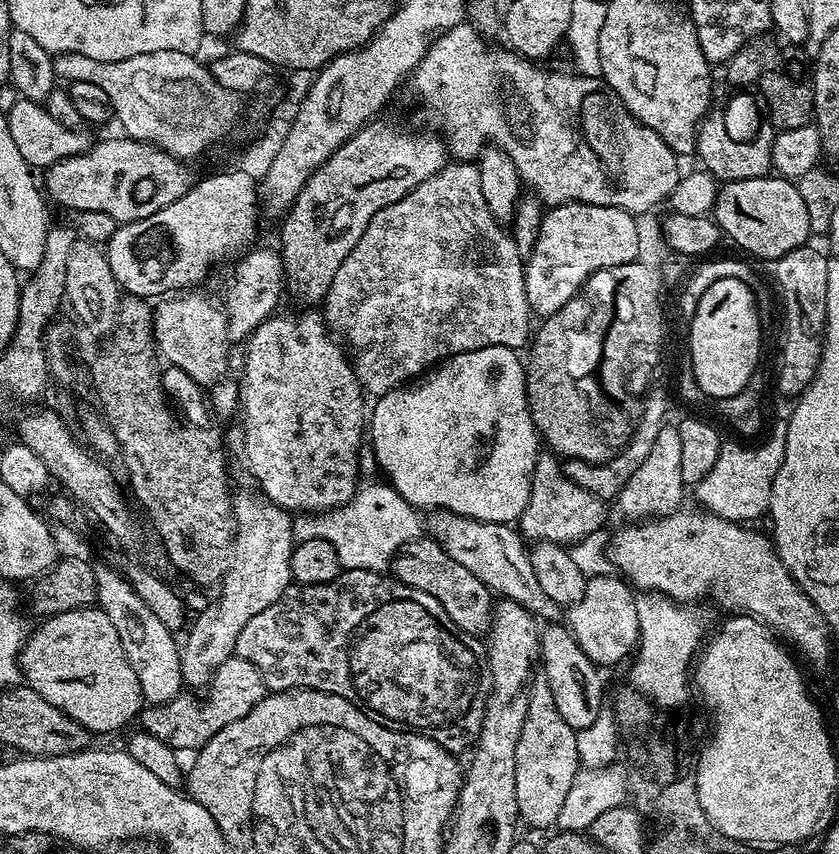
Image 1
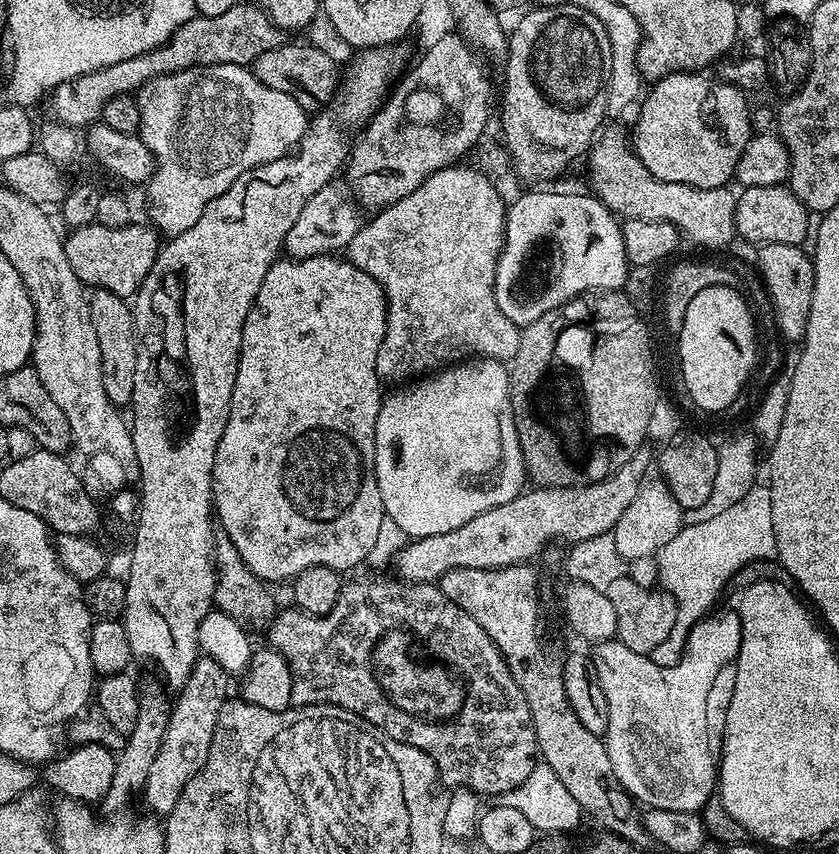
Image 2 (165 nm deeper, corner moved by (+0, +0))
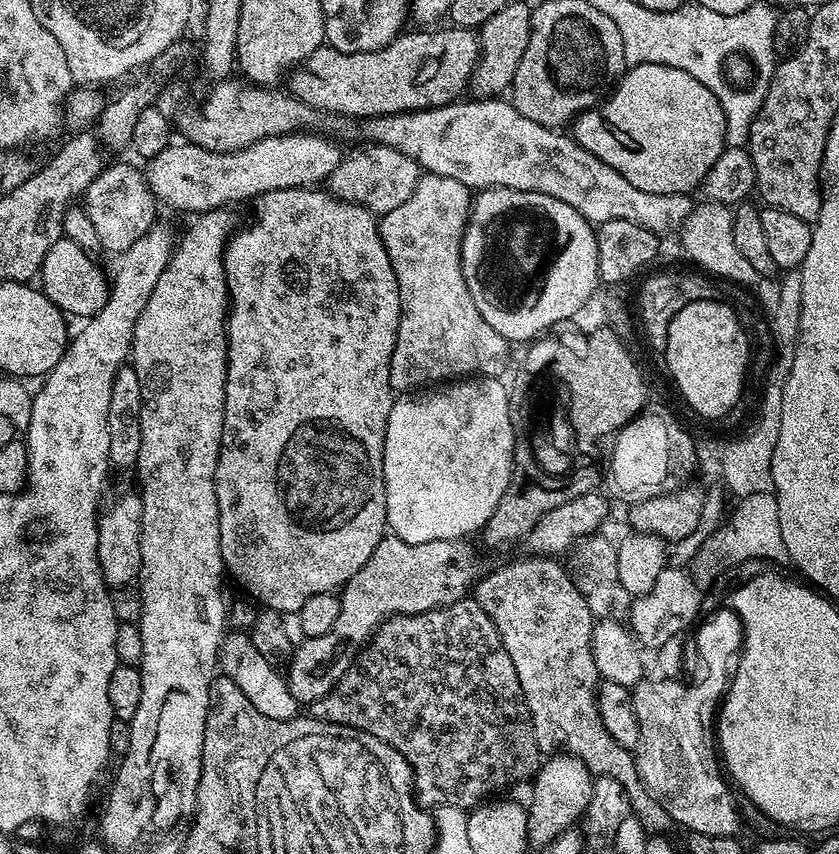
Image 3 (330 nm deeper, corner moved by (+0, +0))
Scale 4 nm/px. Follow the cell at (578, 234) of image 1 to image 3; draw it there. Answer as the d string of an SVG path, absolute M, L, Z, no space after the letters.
M485 188L475 193L472 202L472 213L468 215L468 225L464 228L462 238L462 274L466 278L466 286L470 290L470 298L474 298L474 306L478 306L478 314L502 334L510 342L526 340L532 342L537 339L547 328L560 324L563 320L571 321L576 311L582 306L592 292L595 292L601 283L598 270L598 242L596 241L596 228L574 210L574 206L566 206L566 202L558 202L558 198L550 198L550 194L538 194L526 190L514 190L513 188Z

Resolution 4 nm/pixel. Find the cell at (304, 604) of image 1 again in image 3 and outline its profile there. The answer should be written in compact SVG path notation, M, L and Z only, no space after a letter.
M474 598L455 600L453 604L448 604L445 608L435 608L422 614L392 616L389 620L383 621L372 639L361 649L360 655L348 669L348 673L341 677L340 683L332 688L330 693L311 704L310 712L318 720L357 728L394 746L394 750L398 750L398 754L402 754L408 765L412 767L414 795L417 801L428 810L435 810L444 804L471 810L481 802L487 801L491 797L488 796L491 792L500 792L503 788L510 787L512 782L520 784L523 780L524 783L531 781L542 763L542 753L540 747L536 745L532 719L520 689L514 662L510 662L510 654L506 654L506 646L502 646L502 638L494 622L490 622L486 610L482 610L482 606Z

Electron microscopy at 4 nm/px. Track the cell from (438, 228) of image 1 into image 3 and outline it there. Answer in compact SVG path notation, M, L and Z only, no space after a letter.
M424 172L418 186L414 186L414 194L410 194L402 206L379 217L380 237L386 246L386 254L390 254L390 266L394 266L400 291L398 338L390 358L390 386L397 393L423 389L429 382L448 382L473 374L500 378L508 368L510 341L502 338L502 334L478 314L478 306L474 306L474 298L470 298L462 274L462 238L468 215L472 213L473 199L473 189L458 182L458 178Z

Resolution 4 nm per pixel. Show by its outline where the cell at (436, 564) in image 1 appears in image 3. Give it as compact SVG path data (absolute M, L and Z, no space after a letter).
M528 554L525 557L525 560L512 560L494 569L489 576L481 575L474 585L474 599L480 603L482 610L486 610L490 622L494 622L502 638L502 646L506 646L506 654L510 654L510 662L514 662L532 719L536 745L544 754L567 754L578 758L592 771L593 777L609 776L616 782L622 782L632 807L631 815L640 823L641 829L648 834L669 833L674 826L670 814L666 814L663 806L648 793L648 787L638 774L635 755L629 749L618 746L618 742L610 738L610 730L602 726L596 705L596 689L601 678L598 666L594 666L592 649L594 617L586 598L577 590L565 565L563 568L556 564L560 562L546 556Z

